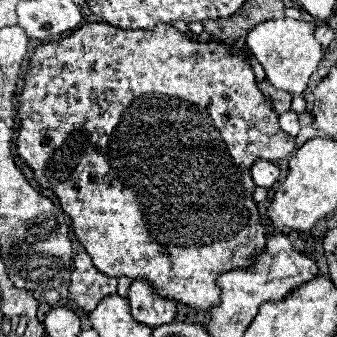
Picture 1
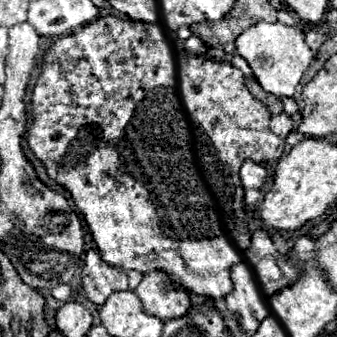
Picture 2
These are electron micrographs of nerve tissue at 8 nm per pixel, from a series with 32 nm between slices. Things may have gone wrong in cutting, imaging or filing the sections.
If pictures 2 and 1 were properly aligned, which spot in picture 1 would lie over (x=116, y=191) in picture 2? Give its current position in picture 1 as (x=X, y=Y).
(x=103, y=196)

